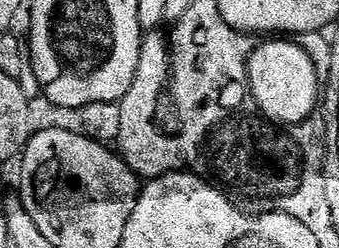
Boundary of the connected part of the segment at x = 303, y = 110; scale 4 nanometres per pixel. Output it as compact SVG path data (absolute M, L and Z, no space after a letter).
M270 39L247 58L247 82L261 116L274 124L289 127L307 122L320 95L320 74L308 53L288 39Z

